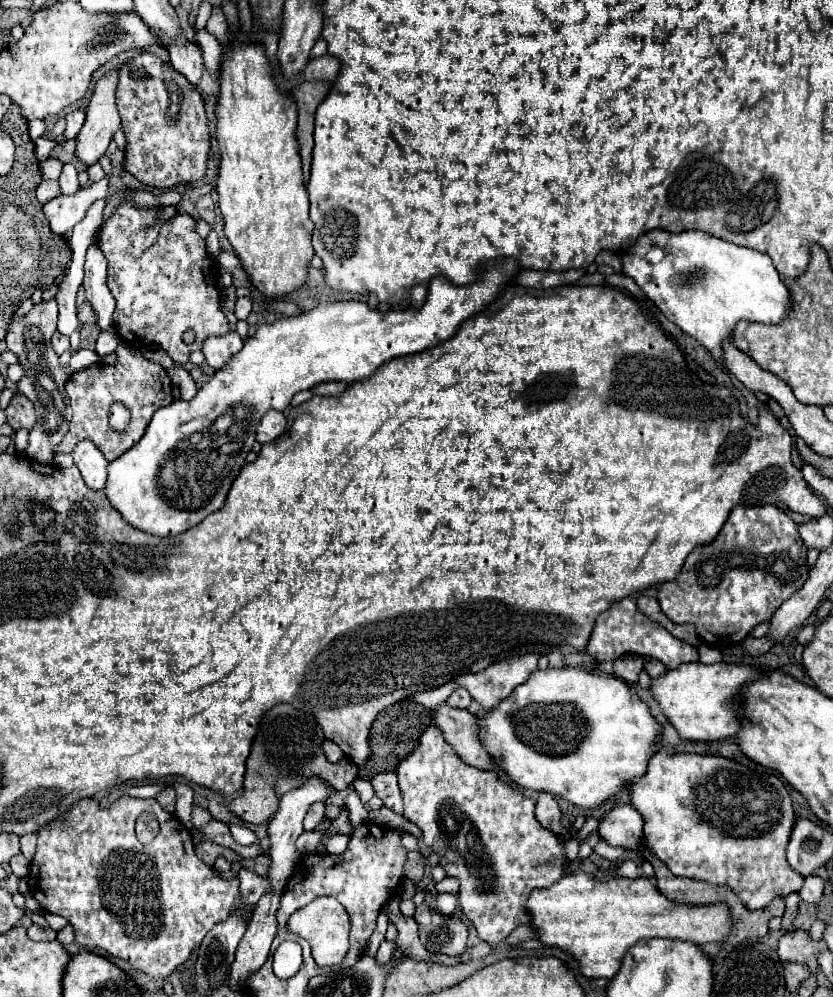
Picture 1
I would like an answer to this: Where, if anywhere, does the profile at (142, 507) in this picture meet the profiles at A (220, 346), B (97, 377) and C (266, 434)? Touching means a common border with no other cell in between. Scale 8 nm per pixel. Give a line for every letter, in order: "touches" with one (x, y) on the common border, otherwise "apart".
A: touches (232, 357)
B: touches (144, 431)
C: touches (261, 418)

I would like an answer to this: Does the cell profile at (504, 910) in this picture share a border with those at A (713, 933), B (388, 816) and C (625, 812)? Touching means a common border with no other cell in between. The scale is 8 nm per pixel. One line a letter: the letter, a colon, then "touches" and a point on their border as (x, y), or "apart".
A: touches (536, 889)
B: touches (414, 823)
C: apart

